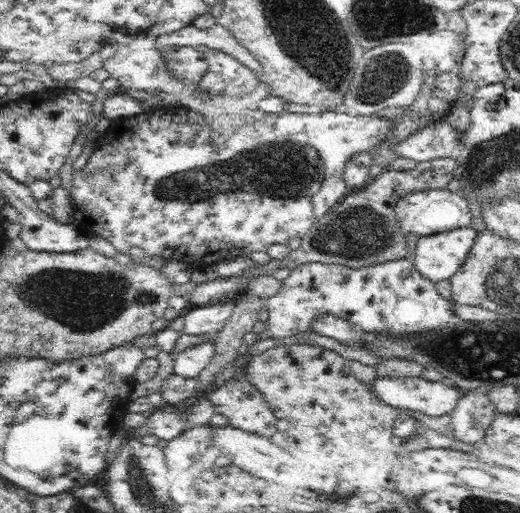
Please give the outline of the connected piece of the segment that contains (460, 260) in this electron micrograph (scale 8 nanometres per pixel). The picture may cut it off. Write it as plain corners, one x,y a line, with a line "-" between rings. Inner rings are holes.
478,224
452,229
448,232
434,233
430,236
420,236
412,240
410,258
419,270
419,273
423,274
423,277
435,283
441,280
450,280
465,263
477,235

